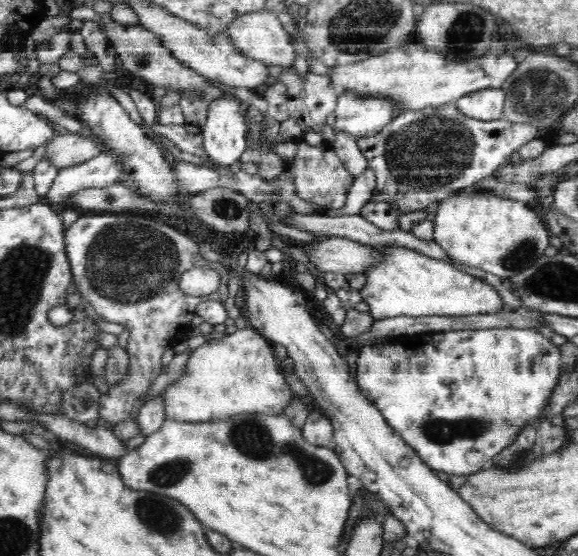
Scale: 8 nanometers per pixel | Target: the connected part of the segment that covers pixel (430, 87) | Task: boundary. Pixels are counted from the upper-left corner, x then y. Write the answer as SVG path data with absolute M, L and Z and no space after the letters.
M413 40L358 63L331 67L327 78L339 94L356 93L381 98L391 102L396 110L423 110L430 106L456 103L460 98L478 90L501 88L516 71L518 64L514 55L508 53L500 56L486 53L466 63L455 63Z

